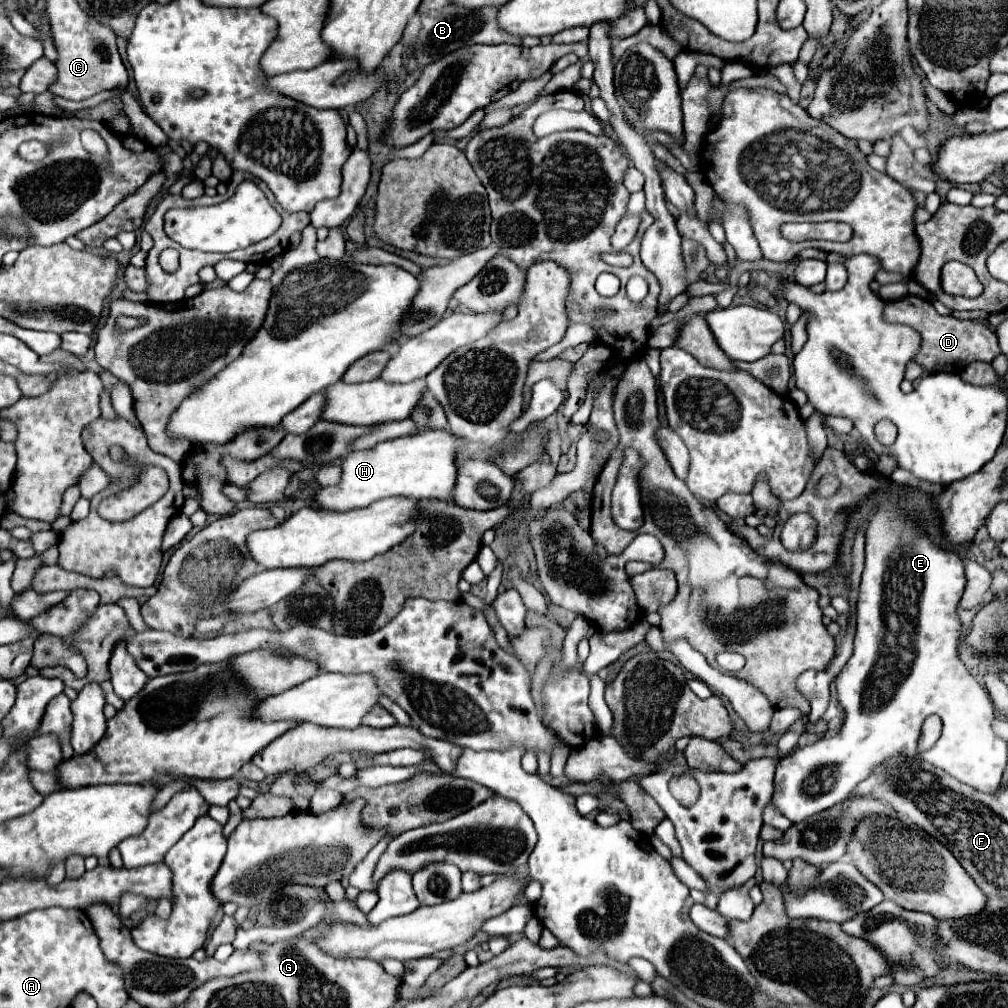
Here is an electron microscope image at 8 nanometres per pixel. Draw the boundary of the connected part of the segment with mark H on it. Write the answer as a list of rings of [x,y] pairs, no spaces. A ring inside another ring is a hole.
[[[421,431],[417,435],[407,437],[395,437],[383,443],[377,443],[373,449],[367,451],[351,451],[341,461],[341,479],[335,485],[329,487],[315,487],[313,499],[321,509],[327,511],[349,511],[353,507],[367,507],[369,503],[393,497],[393,495],[405,495],[409,499],[447,499],[451,501],[451,489],[455,485],[455,449],[457,449],[457,437],[445,433],[445,431]]]

